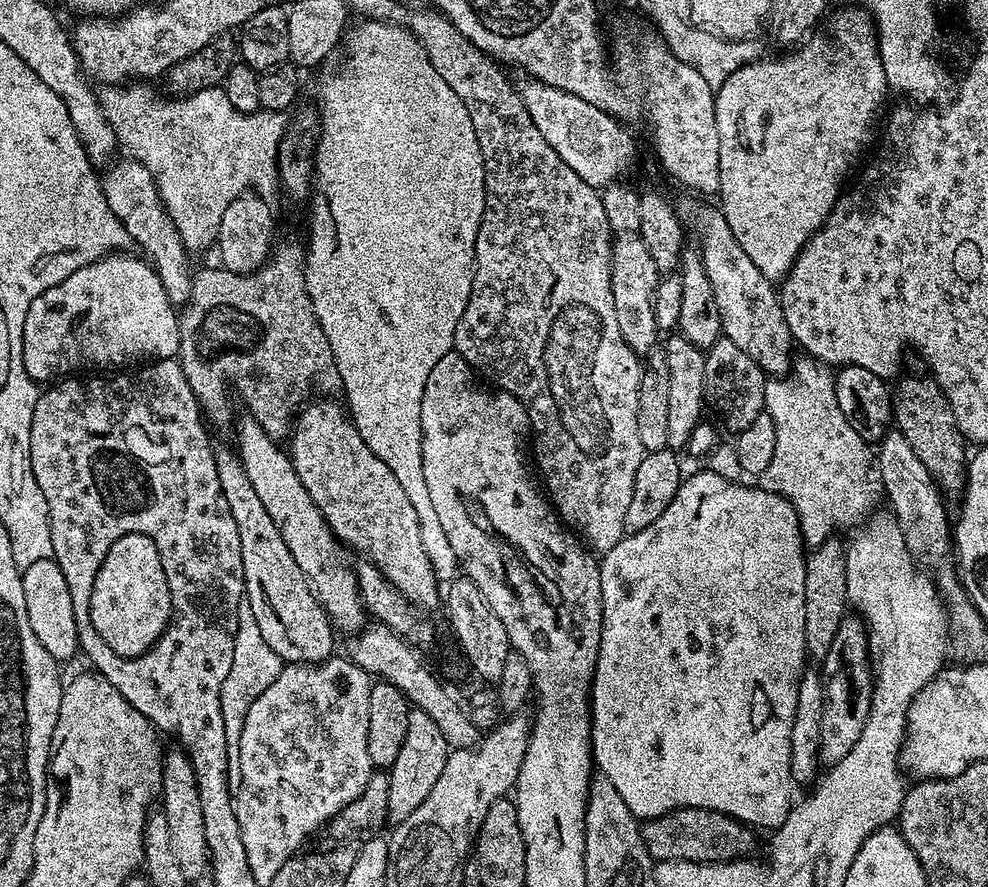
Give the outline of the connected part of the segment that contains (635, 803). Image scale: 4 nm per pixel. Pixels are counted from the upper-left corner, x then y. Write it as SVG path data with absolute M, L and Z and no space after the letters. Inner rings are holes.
M711 470L696 472L692 480L684 478L680 481L680 488L674 494L673 500L666 510L662 511L661 517L644 530L638 530L637 533L626 534L619 542L608 552L603 553L599 561L600 581L602 582L602 638L600 639L600 649L598 650L598 662L594 670L592 679L592 759L599 775L610 778L610 783L618 789L618 794L622 794L622 802L630 806L633 816L637 821L643 822L653 820L667 812L673 812L679 808L705 808L721 812L731 816L733 820L739 820L745 826L751 826L753 829L768 828L775 830L786 818L790 807L788 800L788 784L792 780L792 767L790 766L790 726L794 726L794 706L798 706L798 682L800 676L806 670L806 637L805 637L805 579L806 579L806 545L800 537L800 523L796 517L794 506L785 496L778 492L769 492L763 486L751 488L748 484L742 484L735 479L728 479L722 474L714 473Z

